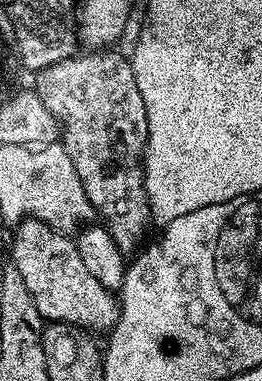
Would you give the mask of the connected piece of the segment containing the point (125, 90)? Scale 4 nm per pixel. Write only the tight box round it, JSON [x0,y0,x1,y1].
[34,49,152,253]

